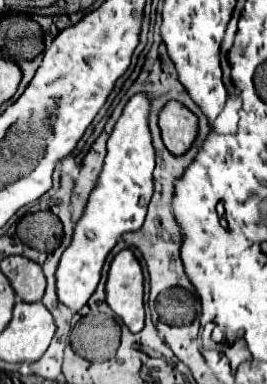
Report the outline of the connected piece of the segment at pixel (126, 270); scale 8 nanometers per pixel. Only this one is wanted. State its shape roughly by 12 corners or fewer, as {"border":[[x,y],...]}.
{"border":[[131,250],[111,262],[107,304],[143,328],[143,270]]}

